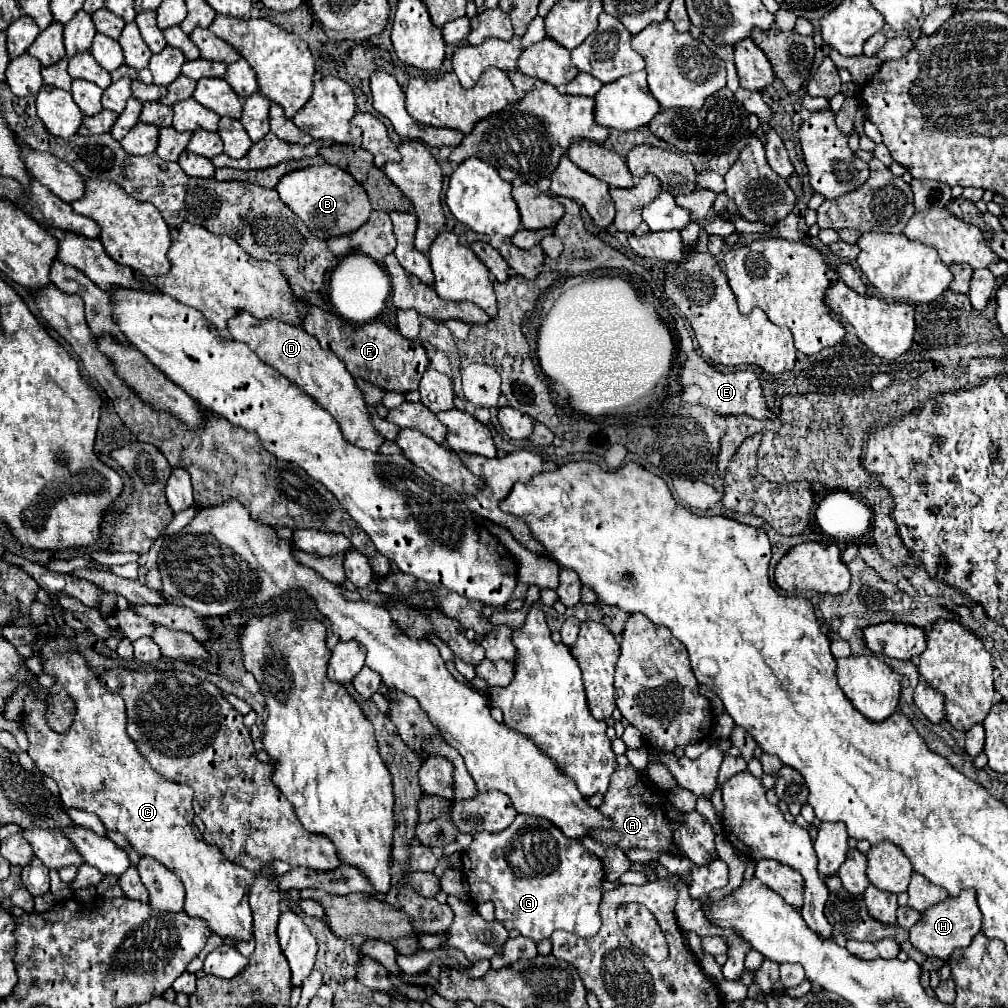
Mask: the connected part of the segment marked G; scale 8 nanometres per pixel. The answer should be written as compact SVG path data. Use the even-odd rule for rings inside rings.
M518 814L512 826L504 832L490 834L480 832L474 836L470 848L462 856L464 862L464 878L470 886L470 898L474 904L492 902L496 906L496 920L504 924L506 930L516 928L522 936L540 942L550 938L554 930L566 930L580 938L590 938L600 930L600 914L598 904L602 896L602 880L604 868L600 874L600 860L594 852L580 846L576 840L568 840L550 820Z

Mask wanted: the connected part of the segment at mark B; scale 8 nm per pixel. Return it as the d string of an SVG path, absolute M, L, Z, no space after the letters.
M324 164L324 166L314 166L314 168L302 168L288 172L280 178L276 186L282 202L302 218L302 222L308 226L308 230L316 238L330 240L340 234L348 234L358 230L370 216L372 206L368 202L366 192L348 176L348 172Z

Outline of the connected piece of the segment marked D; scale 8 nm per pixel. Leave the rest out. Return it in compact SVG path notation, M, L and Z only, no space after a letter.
M236 312L236 316L228 320L228 332L234 340L248 344L248 348L252 348L252 352L256 352L262 362L278 370L292 384L310 394L326 412L330 412L346 440L372 452L376 452L384 442L384 438L370 424L362 392L354 384L354 378L348 374L344 362L332 350L320 348L318 340L304 328L280 320L256 320L250 312Z

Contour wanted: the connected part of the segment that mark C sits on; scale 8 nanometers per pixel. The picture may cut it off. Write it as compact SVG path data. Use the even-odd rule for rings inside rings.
M34 636L30 646L36 650L38 642L40 650L34 652L34 656L42 660L44 674L56 680L48 694L68 692L76 704L76 714L72 726L58 734L48 728L46 722L48 702L30 692L24 698L22 724L30 740L30 758L40 772L58 784L64 806L96 814L106 830L124 834L140 856L150 856L172 870L186 888L184 912L188 916L206 920L208 928L222 938L252 938L252 912L246 898L256 874L226 860L224 854L218 852L220 848L204 844L194 826L192 788L162 778L150 768L144 756L140 756L140 750L132 744L132 738L126 732L128 718L124 700L116 698L116 694L100 684L98 674L88 666L70 636Z

